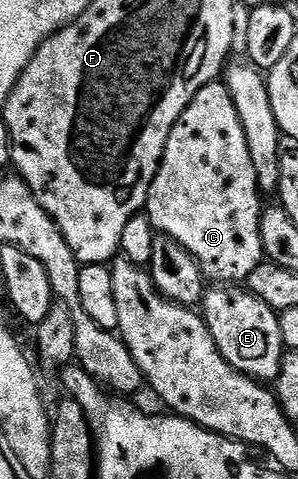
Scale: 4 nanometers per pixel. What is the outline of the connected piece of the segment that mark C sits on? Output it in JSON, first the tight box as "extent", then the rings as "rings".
{"extent":[144,82,263,282],"rings":[[[214,82],[203,86],[199,94],[183,110],[183,114],[175,122],[171,134],[165,143],[161,166],[153,175],[153,181],[149,187],[149,197],[145,200],[144,211],[147,213],[149,221],[153,223],[154,229],[162,236],[175,238],[179,246],[183,246],[195,258],[195,262],[200,266],[202,274],[209,282],[245,282],[248,281],[251,270],[263,262],[261,250],[261,239],[259,238],[259,221],[263,204],[260,204],[262,195],[259,193],[257,179],[255,178],[255,166],[251,166],[251,152],[247,150],[247,136],[243,134],[243,122],[239,122],[239,110],[235,110],[235,102],[231,102],[231,94],[227,90],[224,82]]]}

